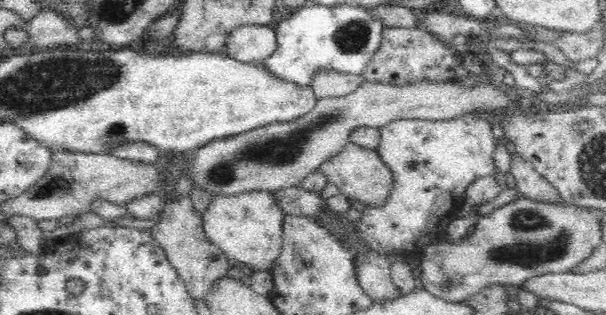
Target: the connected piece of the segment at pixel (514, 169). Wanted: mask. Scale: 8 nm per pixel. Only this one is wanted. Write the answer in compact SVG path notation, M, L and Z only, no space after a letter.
M512 152L509 171L516 179L516 190L520 197L543 203L564 203L560 193L535 168L520 155Z

